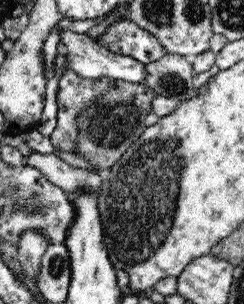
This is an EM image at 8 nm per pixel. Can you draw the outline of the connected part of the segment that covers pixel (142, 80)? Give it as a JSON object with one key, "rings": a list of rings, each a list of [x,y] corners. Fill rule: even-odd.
{"rings":[[[58,23],[54,28],[59,28],[61,41],[68,47],[66,65],[62,67],[62,73],[66,69],[74,70],[76,74],[84,78],[97,79],[100,77],[110,78],[110,80],[125,80],[139,85],[146,85],[146,67],[132,57],[123,57],[107,51],[104,47],[97,45],[94,39],[88,34],[73,32],[67,28],[59,27]]]}

